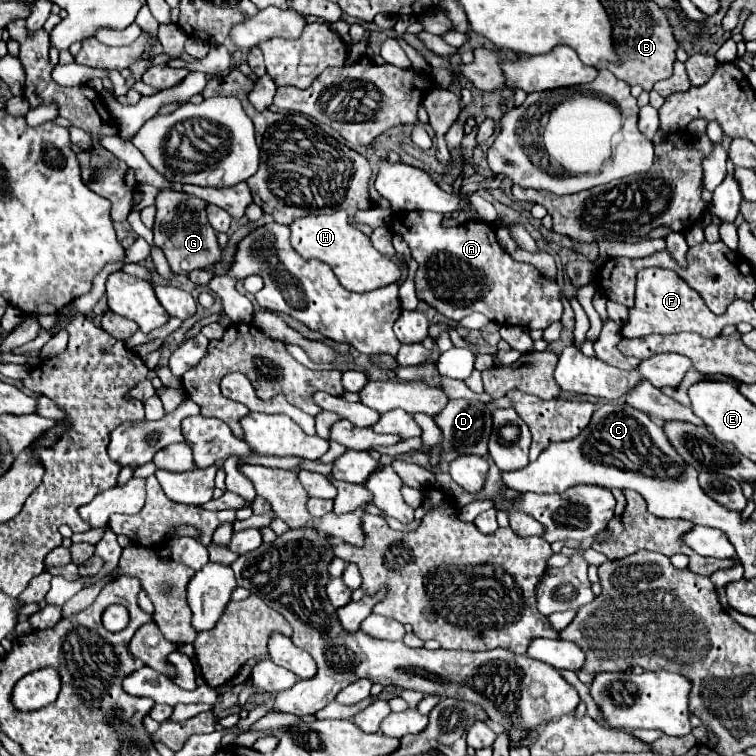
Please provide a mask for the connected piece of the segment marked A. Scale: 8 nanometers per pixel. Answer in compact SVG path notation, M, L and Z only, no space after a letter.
M431 211L395 213L393 231L411 247L411 257L419 263L415 273L417 297L451 321L471 313L483 313L499 325L521 325L523 329L545 329L563 315L561 287L545 279L529 263L519 263L505 253L495 237L495 229L483 221L467 221L455 227L441 227L441 215Z

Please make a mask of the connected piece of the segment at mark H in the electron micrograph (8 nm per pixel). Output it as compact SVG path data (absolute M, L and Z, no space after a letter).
M337 211L333 215L309 215L291 223L291 245L305 259L319 259L331 265L333 273L341 281L341 285L355 293L367 293L373 289L387 287L391 283L399 283L403 267L381 255L367 235L363 235L351 221L349 215Z

